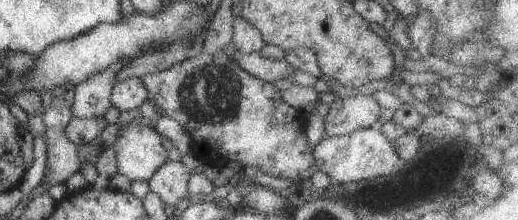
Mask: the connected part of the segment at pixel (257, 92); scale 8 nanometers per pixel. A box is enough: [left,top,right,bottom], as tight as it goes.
[141,50,318,182]

